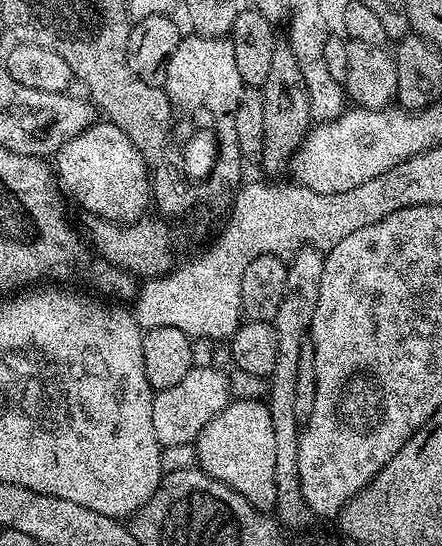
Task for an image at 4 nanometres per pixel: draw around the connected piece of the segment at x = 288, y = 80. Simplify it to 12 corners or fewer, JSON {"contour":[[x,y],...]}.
{"contour":[[278,44],[263,87],[259,164],[290,168],[311,118],[299,63]]}

